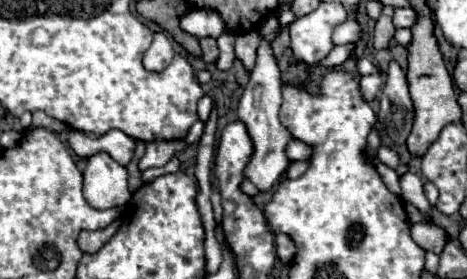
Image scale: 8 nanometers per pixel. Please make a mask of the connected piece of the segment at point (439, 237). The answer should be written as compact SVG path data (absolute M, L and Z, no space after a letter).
M413 224L411 226L411 234L413 234L413 240L423 248L423 250L431 250L435 254L441 254L443 246L447 244L449 240L449 234L441 228L435 226L435 224Z

